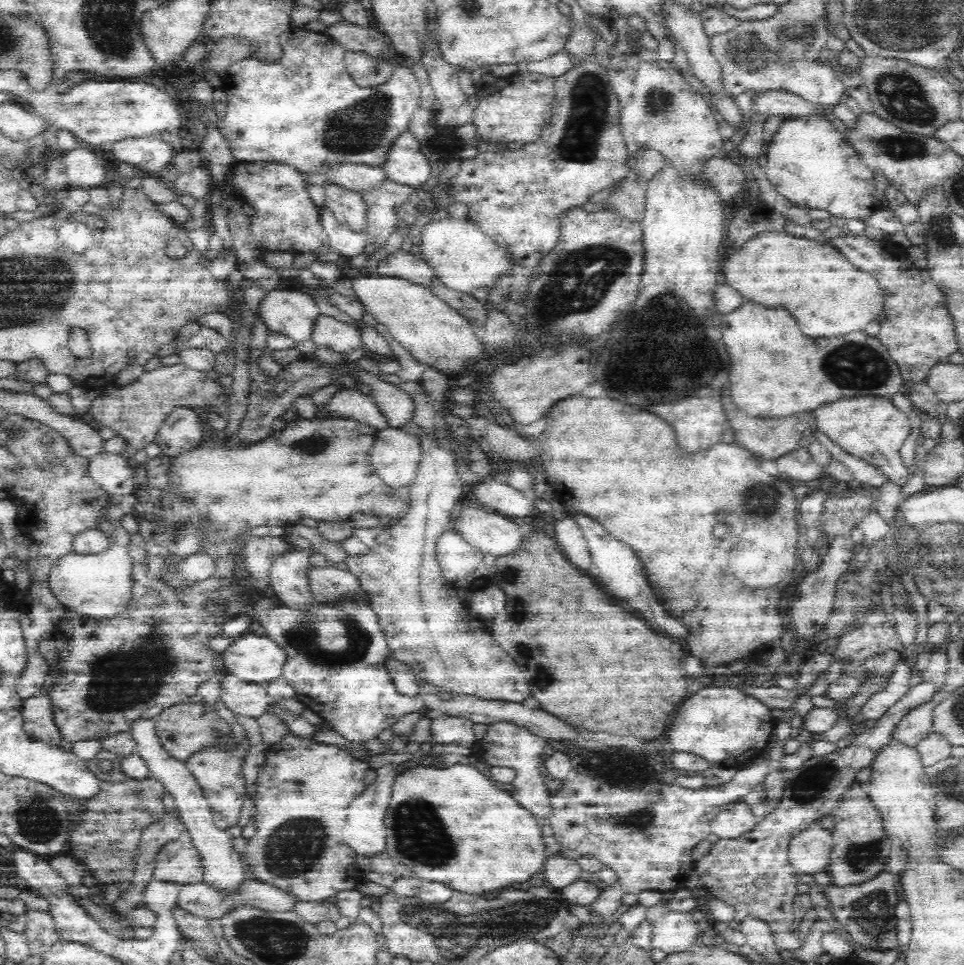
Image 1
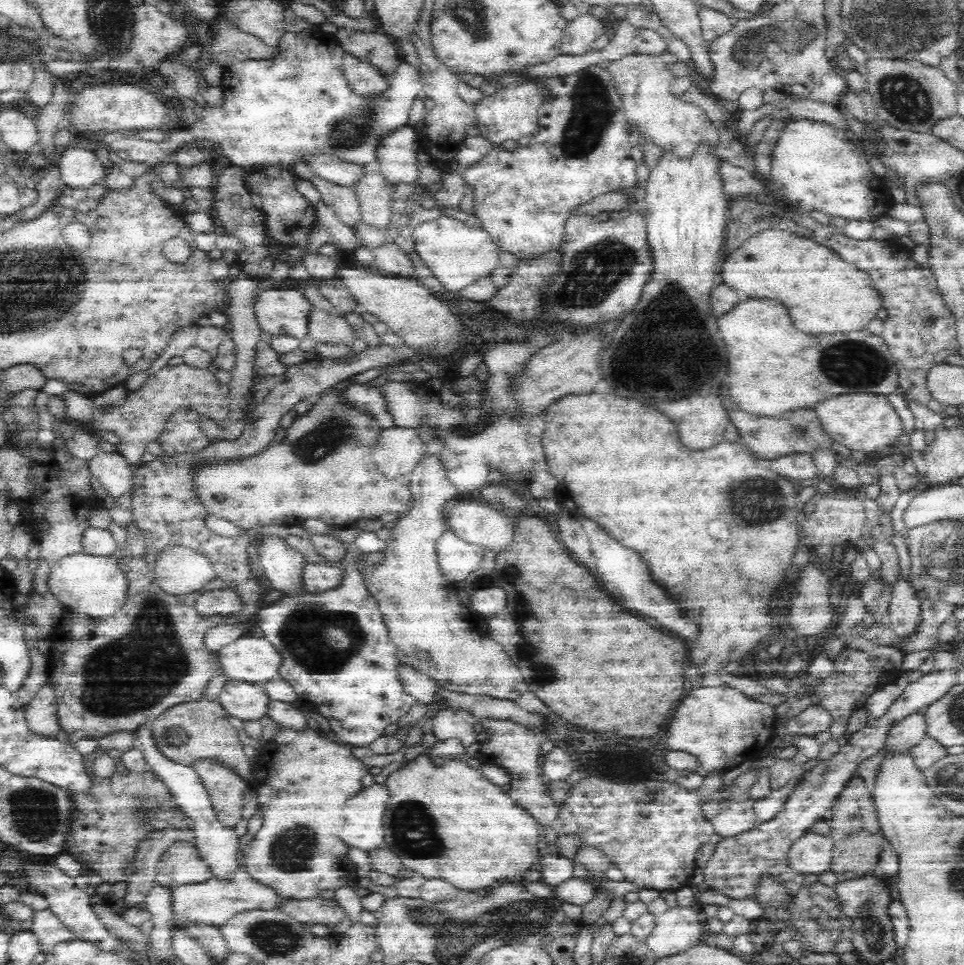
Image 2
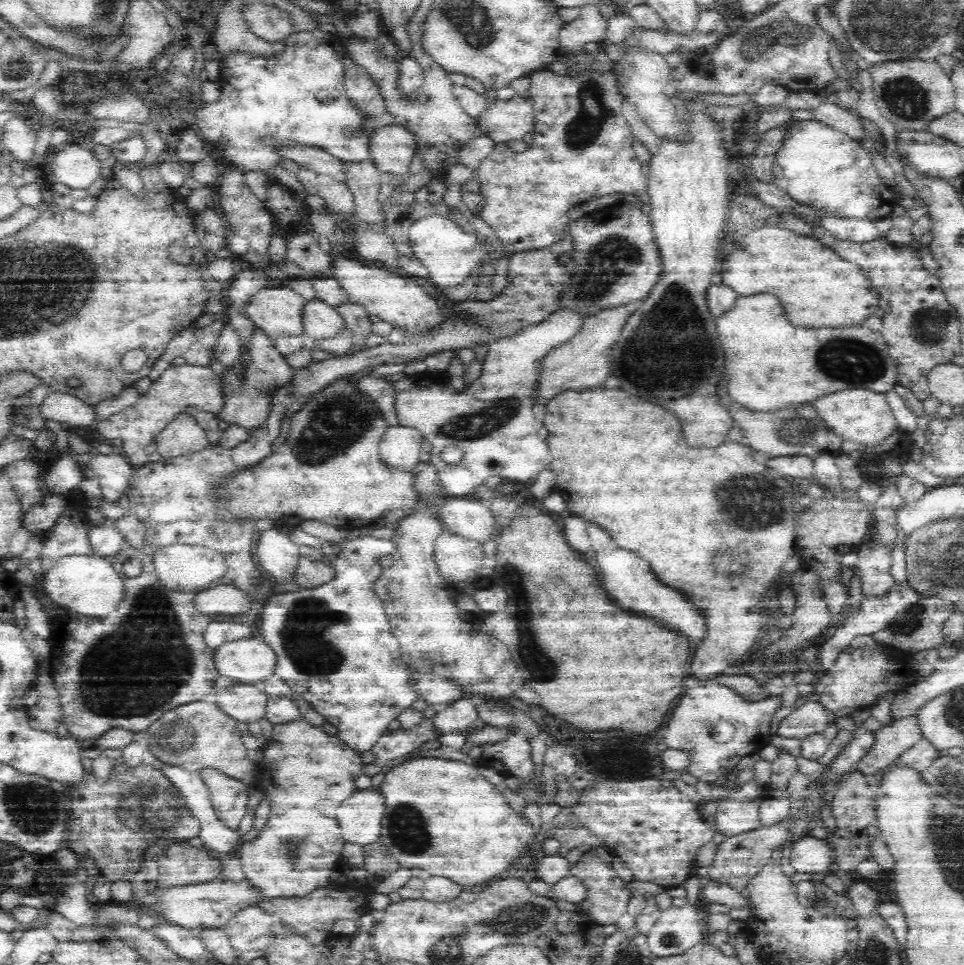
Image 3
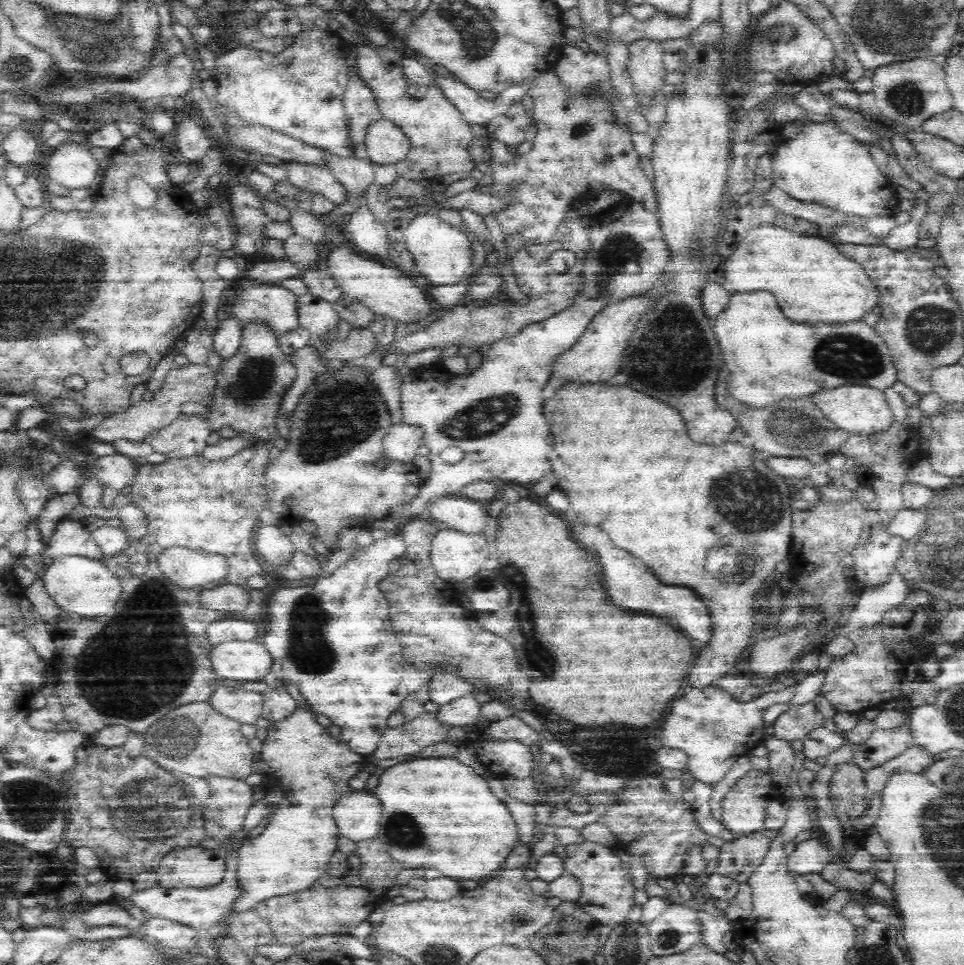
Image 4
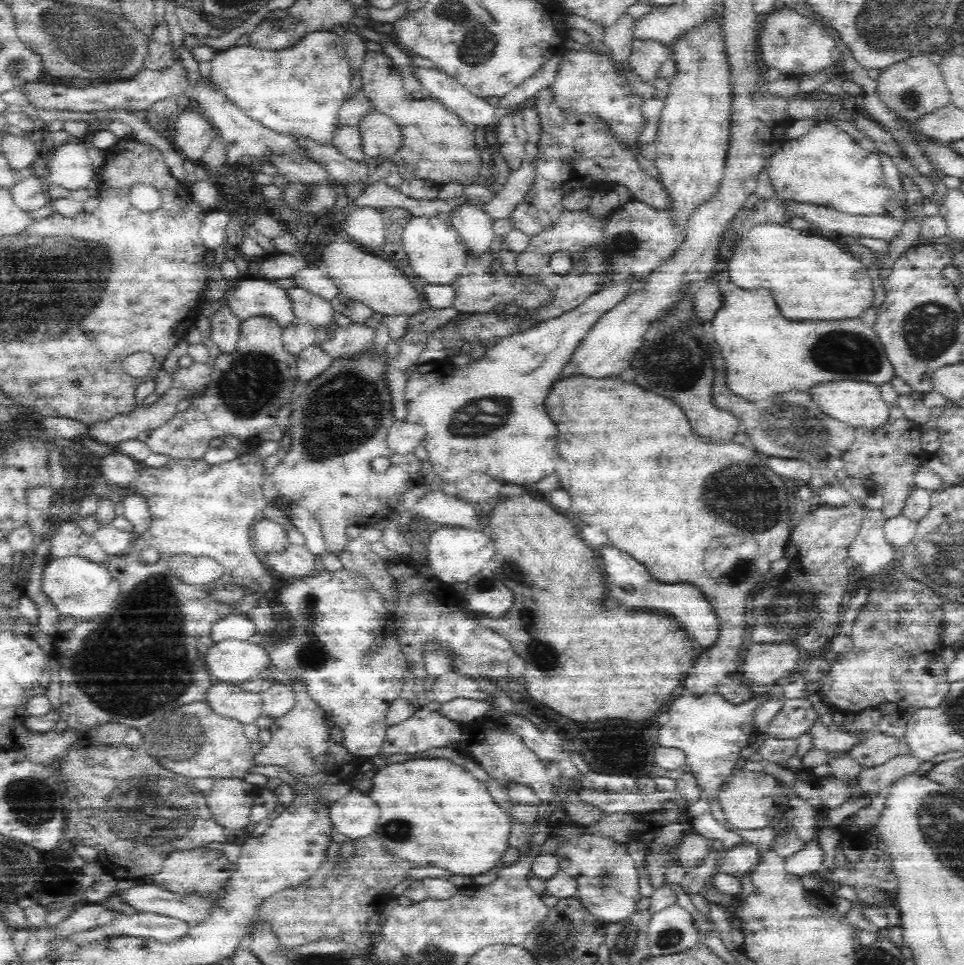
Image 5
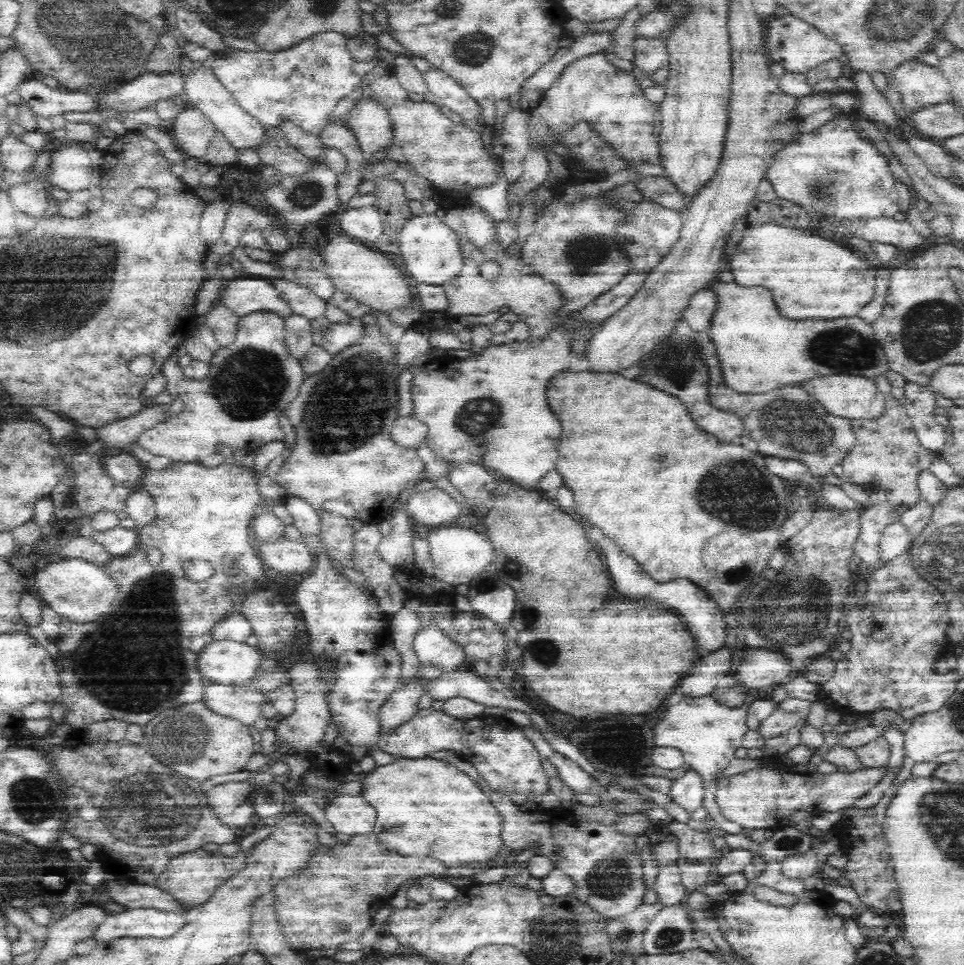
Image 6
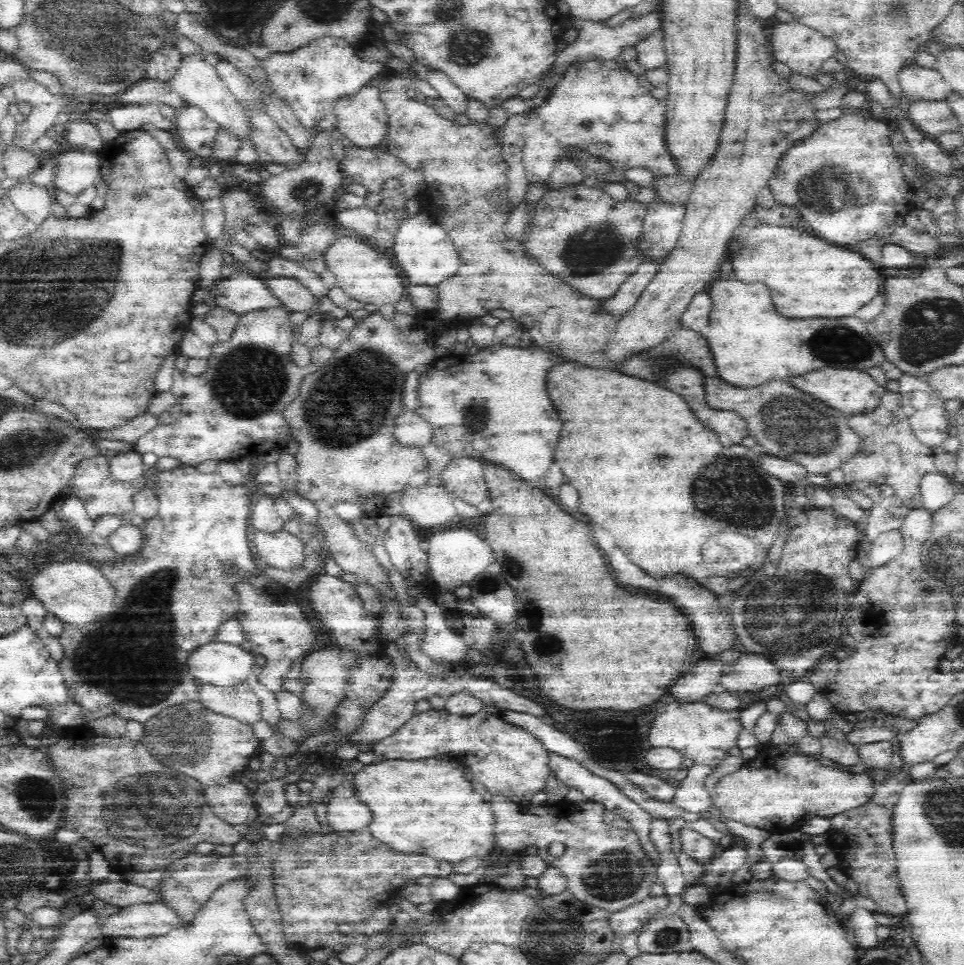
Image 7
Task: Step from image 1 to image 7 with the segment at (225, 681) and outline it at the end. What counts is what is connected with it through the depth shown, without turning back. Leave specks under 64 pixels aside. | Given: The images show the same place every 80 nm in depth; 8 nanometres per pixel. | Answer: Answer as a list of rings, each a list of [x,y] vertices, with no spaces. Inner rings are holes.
[[[246,682],[229,687],[198,684],[198,702],[216,714],[226,715],[245,725],[262,720],[260,697]]]

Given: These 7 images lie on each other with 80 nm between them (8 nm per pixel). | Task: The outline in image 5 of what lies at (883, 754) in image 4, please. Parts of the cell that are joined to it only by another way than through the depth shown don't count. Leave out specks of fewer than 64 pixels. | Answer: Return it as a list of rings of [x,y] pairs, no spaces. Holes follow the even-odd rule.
[[[874,730],[862,744],[858,744],[848,752],[863,769],[869,769],[882,766],[895,756],[907,754],[908,750],[903,738],[894,740]]]

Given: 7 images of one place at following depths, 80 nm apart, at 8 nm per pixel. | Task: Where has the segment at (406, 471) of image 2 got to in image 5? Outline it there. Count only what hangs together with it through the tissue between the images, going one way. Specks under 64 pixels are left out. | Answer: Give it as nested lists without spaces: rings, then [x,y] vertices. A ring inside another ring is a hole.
[[[395,420],[388,430],[387,440],[389,448],[395,454],[412,454],[422,445],[425,439],[425,428],[418,423]]]

